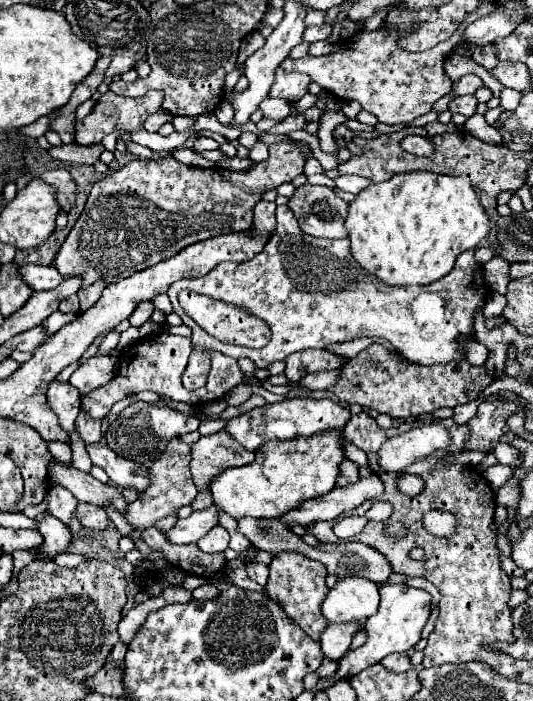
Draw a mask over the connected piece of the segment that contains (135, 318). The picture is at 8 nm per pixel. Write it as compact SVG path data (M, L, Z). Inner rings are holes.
M142 302L142 304L138 304L138 308L134 310L134 314L128 320L130 320L132 326L138 326L140 328L144 322L150 320L152 312L154 312L154 304L152 302Z

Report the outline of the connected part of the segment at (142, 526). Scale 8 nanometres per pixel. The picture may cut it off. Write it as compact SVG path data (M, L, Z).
M180 438L170 440L166 450L162 452L162 456L152 464L152 484L136 502L128 504L128 512L122 514L124 520L128 524L132 524L136 530L146 530L152 524L156 524L158 520L162 520L170 514L176 514L180 506L190 504L198 492L192 482L188 466L190 466L190 446L184 444Z

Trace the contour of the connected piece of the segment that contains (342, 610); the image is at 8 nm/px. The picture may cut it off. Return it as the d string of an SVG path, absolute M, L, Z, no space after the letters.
M346 576L328 592L322 612L330 622L364 622L380 604L378 584L360 576Z

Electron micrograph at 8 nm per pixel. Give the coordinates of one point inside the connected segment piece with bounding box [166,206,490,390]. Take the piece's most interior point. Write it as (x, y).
(310, 291)

